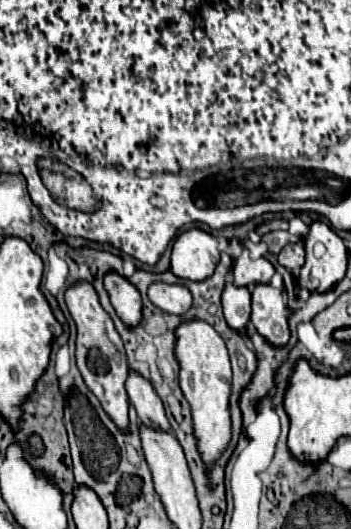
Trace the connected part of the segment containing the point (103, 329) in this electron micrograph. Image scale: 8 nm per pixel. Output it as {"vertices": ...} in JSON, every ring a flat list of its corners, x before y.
{"vertices":[[84,281,80,285,70,287,66,291,66,305,70,309,72,319,76,321,76,327,78,327,78,337,76,337,78,369,80,369,88,389,102,403,108,417,116,423,116,427,122,433,128,433,130,399,128,399,126,387,124,387,124,383,128,379,128,363,126,363,126,353,124,353,122,339,120,339,118,331,114,329,114,323,112,323,110,315,102,309,102,305,98,301,98,295,96,295,96,291,90,283]]}

